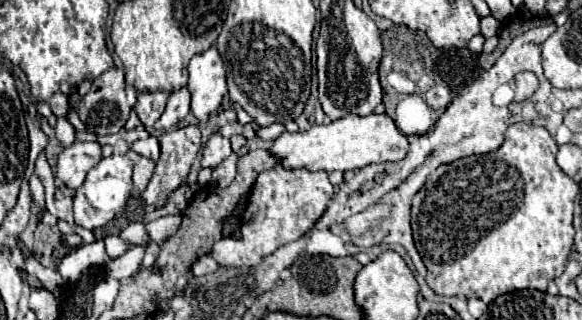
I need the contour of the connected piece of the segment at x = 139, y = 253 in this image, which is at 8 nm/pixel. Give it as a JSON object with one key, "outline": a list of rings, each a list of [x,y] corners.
{"outline":[[[147,243],[141,245],[141,247],[137,245],[135,249],[127,251],[123,257],[117,257],[117,259],[109,261],[109,263],[105,265],[105,267],[107,267],[107,275],[109,275],[109,277],[115,277],[115,279],[123,279],[123,277],[133,275],[133,273],[139,269],[139,265],[141,265],[141,259],[143,259],[147,247],[149,247]]]}

